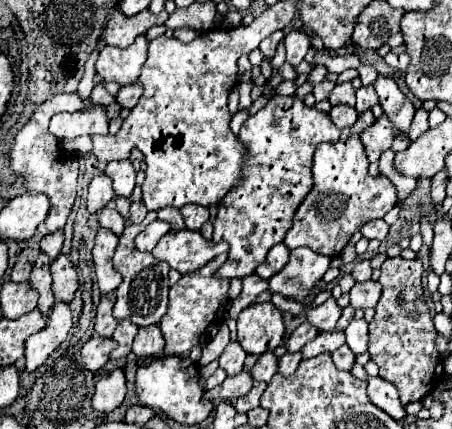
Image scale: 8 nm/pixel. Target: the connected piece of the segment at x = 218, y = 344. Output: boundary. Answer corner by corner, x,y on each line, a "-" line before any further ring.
222,323
222,325
218,327
218,335
216,335
216,337
212,337
208,343
204,343
200,365
202,365
202,367
206,367
210,361
218,359
218,357
220,357
220,353
224,351
224,347
228,345
228,341
230,341
230,331
228,331
228,325
226,325
226,323

